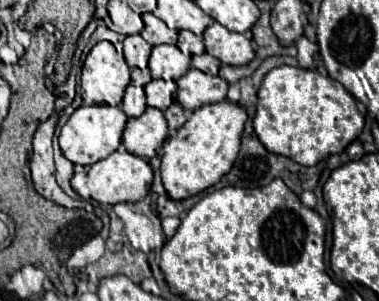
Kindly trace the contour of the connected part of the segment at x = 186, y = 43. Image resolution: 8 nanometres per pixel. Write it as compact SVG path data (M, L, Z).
M186 30L179 32L177 44L169 46L177 46L181 54L187 56L189 60L192 60L194 55L202 54L205 51L203 37Z

